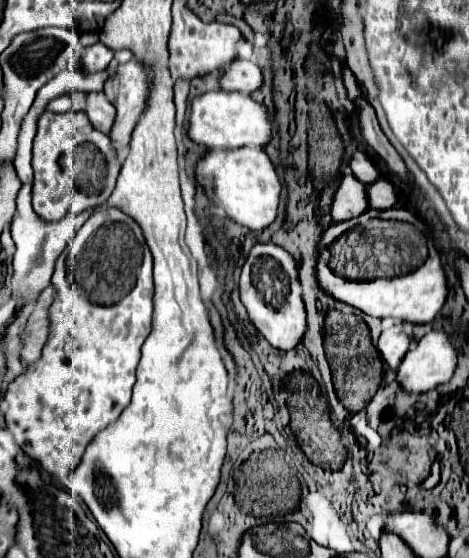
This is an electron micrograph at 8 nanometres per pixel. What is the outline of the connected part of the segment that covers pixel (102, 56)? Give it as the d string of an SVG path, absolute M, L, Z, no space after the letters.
M102 42L98 44L92 44L92 46L86 46L82 48L80 52L80 68L84 72L102 72L108 68L110 60L112 60L112 50L108 50Z

